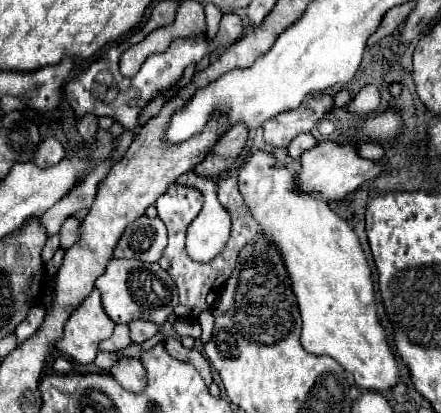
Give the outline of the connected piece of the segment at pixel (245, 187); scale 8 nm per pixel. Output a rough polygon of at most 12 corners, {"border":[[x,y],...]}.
{"border":[[265,151],[239,191],[283,255],[303,349],[367,391],[399,365],[347,221]]}

